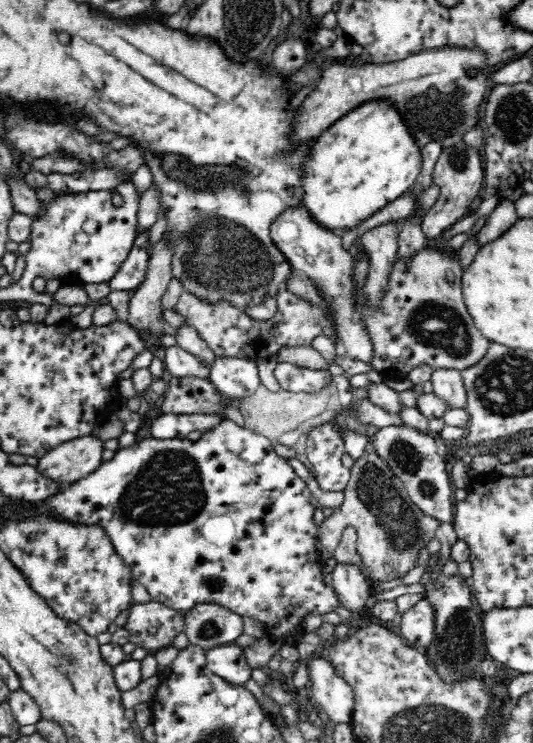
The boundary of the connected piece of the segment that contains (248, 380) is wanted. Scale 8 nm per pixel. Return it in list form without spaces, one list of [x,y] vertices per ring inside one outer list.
[[[216,356],[209,379],[216,389],[231,397],[249,397],[260,386],[256,361],[250,357]]]

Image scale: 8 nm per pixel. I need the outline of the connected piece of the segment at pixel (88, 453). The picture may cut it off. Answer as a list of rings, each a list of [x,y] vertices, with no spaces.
[[[95,435],[74,438],[49,450],[38,459],[40,474],[60,485],[71,485],[92,474],[102,463],[103,442]]]

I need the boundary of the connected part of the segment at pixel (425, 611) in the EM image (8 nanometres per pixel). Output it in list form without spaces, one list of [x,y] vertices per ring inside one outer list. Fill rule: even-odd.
[[[418,597],[414,605],[402,615],[401,623],[397,631],[405,639],[407,645],[423,650],[435,640],[434,618],[436,618],[436,613],[434,613],[432,603],[426,597]]]

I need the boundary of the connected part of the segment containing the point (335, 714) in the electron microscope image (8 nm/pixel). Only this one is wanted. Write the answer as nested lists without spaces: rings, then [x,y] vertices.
[[[323,656],[310,659],[307,670],[312,696],[322,709],[322,716],[336,724],[350,724],[354,710],[354,693],[350,685]]]

